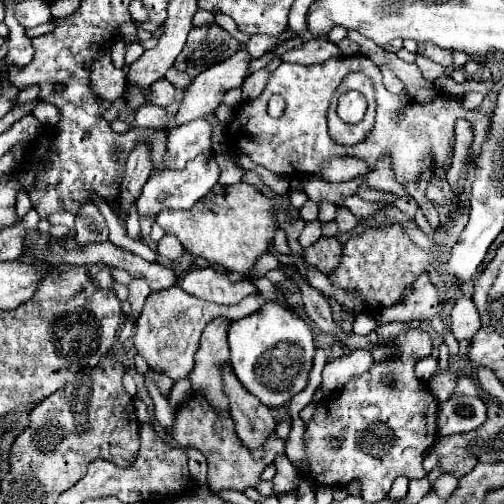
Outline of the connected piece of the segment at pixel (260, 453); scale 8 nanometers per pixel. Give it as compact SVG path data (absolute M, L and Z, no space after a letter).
M194 396L176 412L176 422L172 426L172 438L182 448L196 448L206 456L208 488L214 490L216 494L222 490L244 492L250 486L254 488L260 482L262 470L270 462L274 462L276 456L284 454L284 446L286 446L284 440L280 440L276 434L272 434L260 450L248 452L234 432L234 422L230 418L230 414L214 414L214 410L210 410L210 406L206 406L206 402L198 402L198 398L194 398Z

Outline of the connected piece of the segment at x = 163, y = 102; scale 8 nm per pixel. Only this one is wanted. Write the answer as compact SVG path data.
M158 80L150 88L150 96L152 96L152 100L150 100L152 104L168 108L176 102L176 88L168 80Z

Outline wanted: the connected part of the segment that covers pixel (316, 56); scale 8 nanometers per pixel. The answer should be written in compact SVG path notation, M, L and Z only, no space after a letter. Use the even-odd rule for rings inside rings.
M324 36L324 38L306 40L302 48L294 48L294 50L286 52L280 60L290 62L290 64L322 64L322 62L328 62L338 56L340 56L340 48L332 42L328 42L328 38Z

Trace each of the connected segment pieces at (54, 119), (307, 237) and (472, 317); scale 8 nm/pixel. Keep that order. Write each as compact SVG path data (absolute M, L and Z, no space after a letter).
M39 101L35 105L32 115L34 115L40 123L46 127L56 126L60 117L60 113L54 105L42 101Z
M314 220L314 222L308 222L308 224L306 224L306 228L302 230L302 234L300 234L298 242L300 242L300 246L302 246L302 248L308 248L308 246L310 246L310 244L314 244L320 236L322 236L320 222L318 222L318 220Z
M462 296L454 302L454 308L452 308L452 314L450 314L450 320L452 320L452 334L454 338L460 342L460 340L470 340L478 330L480 330L480 318L478 318L478 310L472 302L470 296Z

